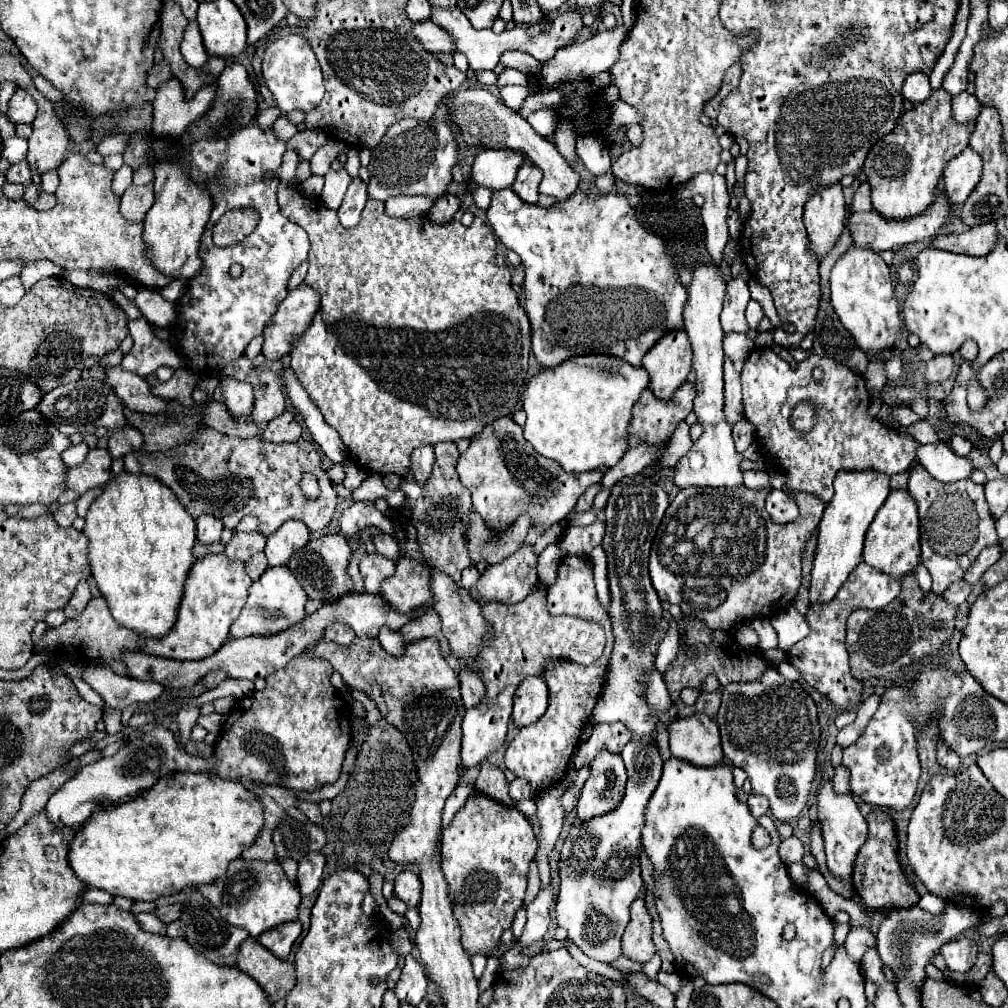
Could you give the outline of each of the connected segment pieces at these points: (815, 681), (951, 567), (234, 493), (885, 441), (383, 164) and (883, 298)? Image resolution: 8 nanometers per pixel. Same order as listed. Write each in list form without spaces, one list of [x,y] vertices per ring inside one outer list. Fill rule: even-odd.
[[[860,564],[844,582],[836,598],[828,604],[816,604],[810,606],[806,614],[806,622],[810,624],[810,634],[802,642],[794,644],[794,648],[788,652],[788,662],[794,664],[794,668],[800,670],[802,678],[816,688],[820,694],[828,696],[836,708],[848,710],[858,704],[862,694],[862,682],[850,676],[848,666],[848,650],[846,650],[846,620],[848,616],[858,608],[884,608],[900,594],[900,584],[896,584],[890,576],[884,576],[882,572],[876,572],[874,568],[868,568],[868,564]]]
[[[918,464],[916,468],[912,468],[908,492],[916,502],[920,516],[922,564],[932,576],[932,592],[942,594],[952,582],[962,580],[964,572],[978,558],[980,550],[998,544],[994,520],[984,498],[984,486],[974,484],[972,480],[940,484],[936,478],[928,476],[928,472],[924,472],[924,468],[920,468]]]
[[[202,426],[200,430],[196,430],[192,434],[190,442],[184,442],[176,448],[170,448],[166,452],[150,452],[150,454],[126,454],[124,456],[124,470],[132,472],[132,474],[148,474],[154,476],[158,480],[162,480],[168,488],[174,490],[174,494],[180,498],[180,502],[186,506],[186,510],[198,518],[202,512],[208,514],[212,512],[214,516],[220,516],[220,520],[224,522],[226,528],[234,530],[236,524],[244,518],[244,516],[256,516],[258,518],[258,530],[266,536],[270,536],[272,532],[276,532],[286,520],[290,518],[298,518],[304,520],[308,524],[310,532],[318,532],[322,530],[336,508],[336,492],[332,488],[332,482],[328,478],[328,474],[320,468],[320,450],[316,448],[316,444],[306,442],[306,440],[298,440],[296,444],[268,444],[262,438],[232,438],[232,436],[224,436],[222,432],[216,432],[208,426]],[[304,472],[312,472],[314,476],[318,476],[320,480],[320,500],[306,500],[304,494],[300,492],[300,478]]]
[[[764,348],[764,350],[754,350],[744,368],[742,368],[742,394],[744,394],[744,416],[746,420],[756,428],[758,444],[760,444],[760,454],[762,458],[776,462],[784,472],[786,472],[786,490],[790,492],[808,492],[822,502],[830,502],[832,498],[832,482],[838,476],[838,472],[848,470],[876,470],[886,476],[900,474],[910,468],[912,460],[916,458],[916,440],[906,432],[906,428],[886,428],[880,424],[876,418],[868,414],[870,406],[870,394],[866,392],[864,378],[858,376],[850,370],[844,368],[842,364],[836,364],[828,356],[816,356],[810,354],[806,360],[798,364],[788,364],[782,356],[778,356],[774,350]],[[822,368],[824,376],[820,382],[812,378],[812,370]],[[800,400],[812,400],[814,412],[816,412],[816,424],[810,432],[796,432],[790,424],[792,410]]]
[[[404,118],[388,128],[380,144],[372,152],[368,164],[370,182],[368,196],[374,200],[388,200],[390,196],[428,196],[438,200],[448,194],[452,184],[452,168],[458,164],[458,142],[452,124],[446,120],[414,120]]]
[[[852,244],[830,272],[830,292],[834,312],[866,354],[878,354],[886,348],[894,348],[896,336],[902,328],[902,316],[900,306],[894,300],[890,268],[878,252]]]

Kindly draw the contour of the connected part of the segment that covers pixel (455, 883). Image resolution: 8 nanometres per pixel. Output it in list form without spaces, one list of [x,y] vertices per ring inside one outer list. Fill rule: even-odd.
[[[472,792],[466,804],[456,812],[452,824],[442,834],[442,872],[448,882],[448,896],[452,900],[452,912],[462,930],[462,944],[466,954],[472,958],[476,954],[490,956],[490,952],[500,944],[500,936],[510,928],[516,910],[524,904],[528,866],[534,860],[536,836],[522,812],[504,806],[482,792]]]

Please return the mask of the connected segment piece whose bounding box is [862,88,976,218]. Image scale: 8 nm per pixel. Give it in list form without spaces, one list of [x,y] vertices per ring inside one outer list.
[[[944,88],[932,92],[926,102],[904,112],[896,128],[882,138],[884,144],[872,146],[866,156],[864,172],[872,188],[872,204],[886,218],[908,218],[924,212],[934,200],[934,190],[946,164],[962,152],[976,128],[976,122],[958,124],[952,116],[952,94]]]

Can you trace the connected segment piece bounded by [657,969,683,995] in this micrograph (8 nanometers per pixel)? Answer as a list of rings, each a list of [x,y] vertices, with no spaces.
[[[662,969],[658,972],[657,980],[661,985],[668,988],[674,995],[678,993],[683,984],[681,981],[681,976],[678,973],[667,973]]]

